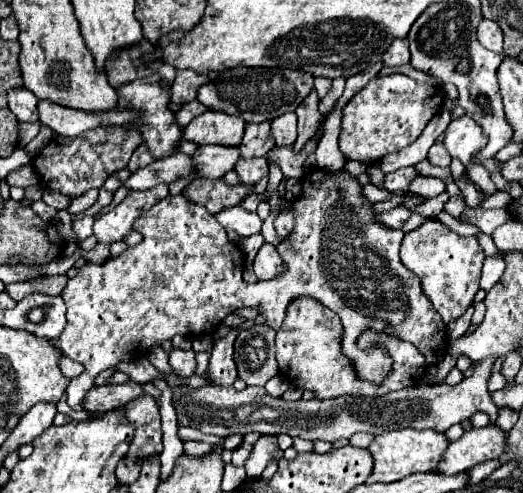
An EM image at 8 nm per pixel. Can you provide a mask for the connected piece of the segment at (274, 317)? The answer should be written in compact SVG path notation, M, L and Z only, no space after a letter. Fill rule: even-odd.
M313 170L309 176L305 174L301 182L303 194L293 202L295 228L287 236L287 240L277 246L277 252L285 264L285 272L273 279L254 284L243 282L244 259L237 244L227 240L225 228L215 220L213 214L209 214L203 206L187 200L183 194L169 194L165 200L155 204L155 208L135 220L135 230L143 236L137 246L127 248L125 252L105 260L103 264L83 264L61 292L61 298L67 304L67 326L55 340L55 346L65 356L85 366L85 370L75 376L67 388L69 406L73 410L83 410L81 402L85 394L95 386L93 380L99 372L113 368L123 360L137 360L143 356L141 352L149 350L153 344L163 344L165 340L171 340L175 334L207 336L209 332L215 332L217 324L221 324L223 318L237 308L257 306L259 312L267 318L267 324L273 330L279 330L289 302L301 296L309 296L321 302L325 308L333 310L341 318L345 328L343 352L353 361L359 378L381 384L383 378L391 372L393 364L393 360L379 346L371 348L369 352L357 347L357 338L365 330L385 332L397 336L399 340L411 342L425 356L427 366L437 364L445 356L447 332L439 312L435 312L433 304L423 294L419 278L411 274L411 270L407 270L399 260L399 246L405 234L401 230L383 228L375 222L375 216L371 214L371 204L365 202L365 198L361 196L361 186L345 170L333 174Z

